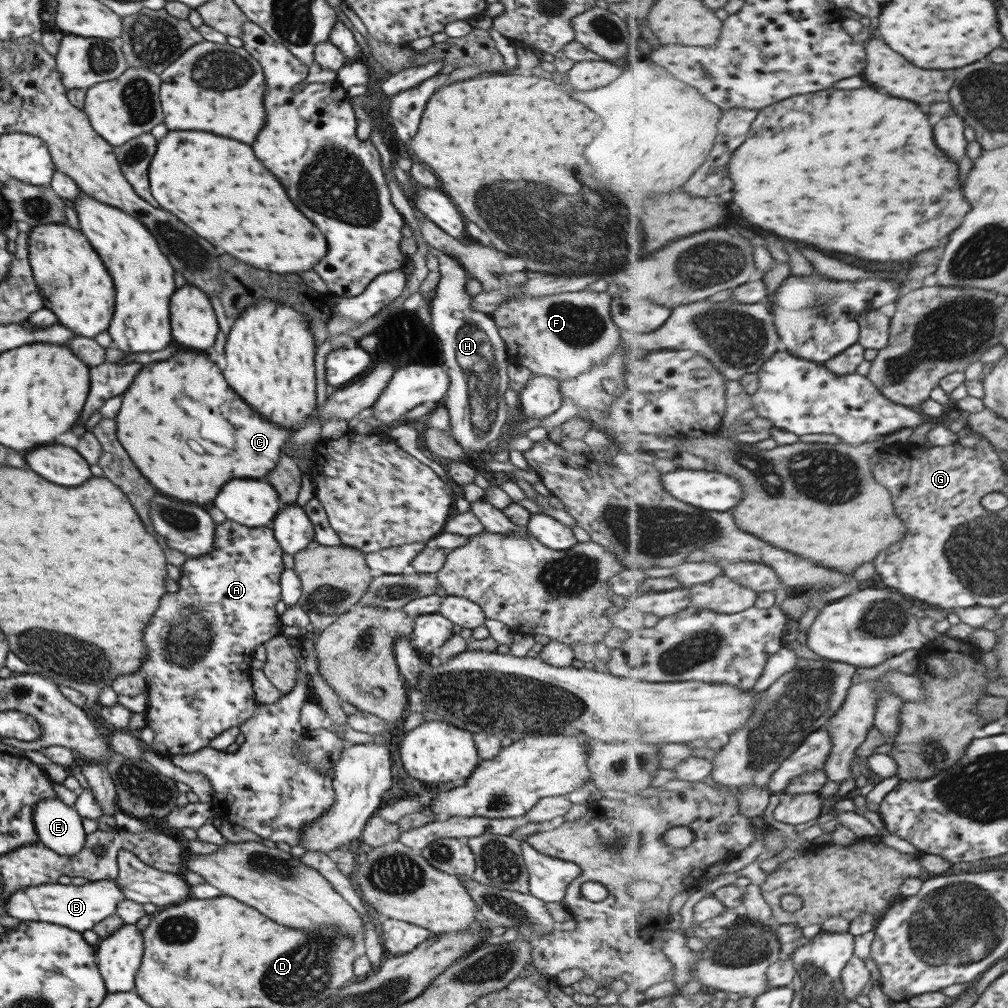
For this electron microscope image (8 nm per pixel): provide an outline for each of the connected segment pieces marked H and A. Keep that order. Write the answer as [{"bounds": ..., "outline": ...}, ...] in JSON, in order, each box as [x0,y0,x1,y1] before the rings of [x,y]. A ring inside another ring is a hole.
[{"bounds":[430,255,508,463],"outline":[[[449,255],[439,256],[437,260],[440,277],[430,294],[430,330],[439,341],[442,366],[450,382],[440,404],[447,411],[452,438],[462,447],[468,462],[475,463],[486,446],[503,434],[508,411],[504,401],[508,354],[490,315],[470,309],[464,268]]]},{"bounds":[139,519,284,758],"outline":[[[225,519],[214,526],[213,548],[209,552],[198,557],[188,557],[185,562],[180,564],[180,578],[176,581],[178,584],[177,592],[161,596],[159,608],[151,614],[147,626],[143,628],[143,634],[141,634],[141,640],[143,640],[145,649],[147,649],[147,656],[143,658],[143,662],[139,666],[139,675],[146,685],[147,698],[149,699],[147,708],[144,710],[145,727],[150,728],[154,733],[151,744],[147,748],[151,748],[155,754],[160,757],[170,758],[176,754],[195,752],[207,747],[209,740],[215,738],[217,734],[221,734],[223,730],[233,728],[233,726],[239,727],[253,715],[256,702],[254,701],[253,688],[249,680],[251,669],[249,664],[254,658],[255,646],[269,641],[275,635],[281,634],[281,626],[283,626],[275,611],[275,603],[279,602],[280,599],[280,574],[284,569],[283,563],[281,563],[281,553],[281,547],[275,540],[269,526],[249,528]]]}]

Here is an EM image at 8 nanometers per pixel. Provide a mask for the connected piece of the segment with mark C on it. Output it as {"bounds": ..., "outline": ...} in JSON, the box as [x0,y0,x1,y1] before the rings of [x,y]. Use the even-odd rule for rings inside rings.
{"bounds":[115,350,295,504],"outline":[[[177,350],[167,360],[143,366],[120,398],[121,408],[115,416],[117,440],[127,450],[131,462],[161,494],[193,504],[211,502],[219,488],[231,478],[263,478],[275,468],[283,453],[283,442],[295,432],[295,428],[279,428],[257,414],[233,389],[229,390],[222,371],[219,372],[205,354],[197,352]],[[185,392],[193,392],[193,400],[205,398],[205,404],[217,416],[223,416],[229,422],[229,434],[237,436],[237,448],[229,450],[225,456],[211,456],[195,454],[185,444],[181,444],[179,438],[167,440],[163,432],[159,438],[149,438],[149,426],[171,426],[169,418],[173,418],[173,406],[177,404],[175,398],[183,398]]]}

